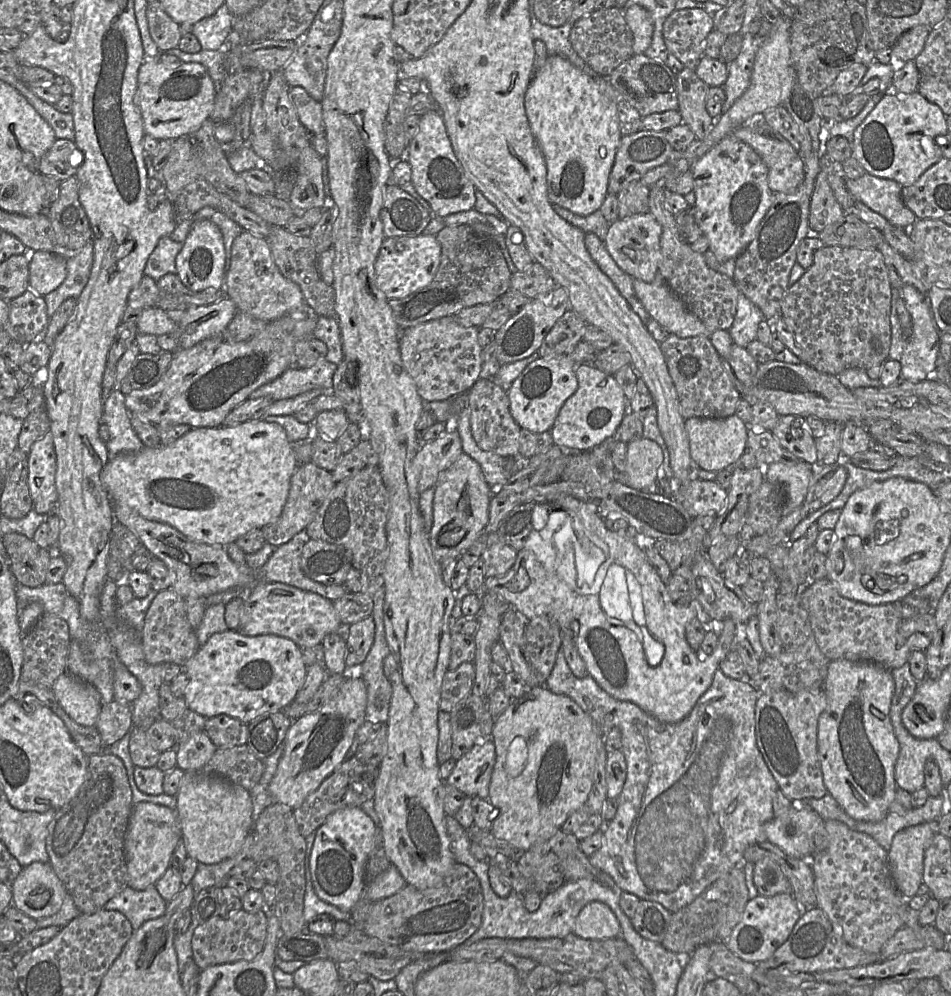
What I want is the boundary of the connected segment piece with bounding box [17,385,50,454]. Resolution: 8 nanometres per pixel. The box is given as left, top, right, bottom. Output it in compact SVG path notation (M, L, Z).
M35 385L34 394L28 402L28 411L28 416L23 420L17 445L26 454L30 452L31 446L50 430L42 385Z

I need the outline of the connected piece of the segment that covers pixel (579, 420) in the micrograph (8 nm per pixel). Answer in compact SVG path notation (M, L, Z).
M592 364L575 366L578 381L576 392L561 407L550 434L553 445L565 447L571 452L589 451L611 440L624 416L629 411L629 400L613 375L608 375Z

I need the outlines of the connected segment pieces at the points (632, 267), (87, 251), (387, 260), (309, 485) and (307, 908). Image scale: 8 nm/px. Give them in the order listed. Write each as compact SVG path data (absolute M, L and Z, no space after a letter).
M650 211L635 214L610 224L604 244L615 263L633 279L653 282L659 271L662 226Z
M93 239L74 256L67 258L67 276L54 291L43 296L49 318L68 298L77 299L85 288L94 260Z
M434 235L385 237L375 261L377 287L388 300L402 299L428 286L441 261L441 246Z
M312 462L299 464L291 478L289 495L280 518L277 522L261 529L266 542L274 547L279 547L289 542L299 532L305 530L335 484L331 472L318 467Z
M306 856L306 860L304 860L304 868L306 887L304 896L303 917L306 925L316 916L321 914L330 915L335 920L350 922L351 913L344 912L340 910L338 907L321 900L316 894L310 871L310 856Z

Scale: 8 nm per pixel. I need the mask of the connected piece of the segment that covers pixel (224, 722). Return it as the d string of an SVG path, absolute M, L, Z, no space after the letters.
M225 714L207 718L203 731L217 748L246 745L247 724Z

